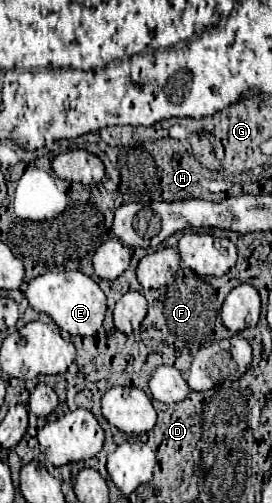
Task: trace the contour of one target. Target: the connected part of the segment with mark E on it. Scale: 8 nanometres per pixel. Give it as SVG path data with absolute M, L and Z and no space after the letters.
M61 271L61 273L43 273L29 281L27 285L27 301L37 313L49 315L61 331L69 335L91 337L103 323L107 311L105 293L99 285L81 271Z

